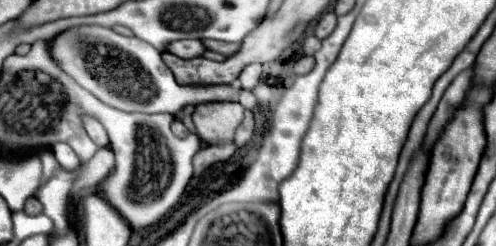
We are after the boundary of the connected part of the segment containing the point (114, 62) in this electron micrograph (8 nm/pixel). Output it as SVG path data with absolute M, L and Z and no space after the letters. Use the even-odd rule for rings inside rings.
M76 26L56 34L50 40L50 56L82 88L92 92L104 104L110 104L122 112L174 114L188 104L238 100L238 90L232 90L230 86L180 86L154 46L134 36L120 36L114 30L102 26Z

